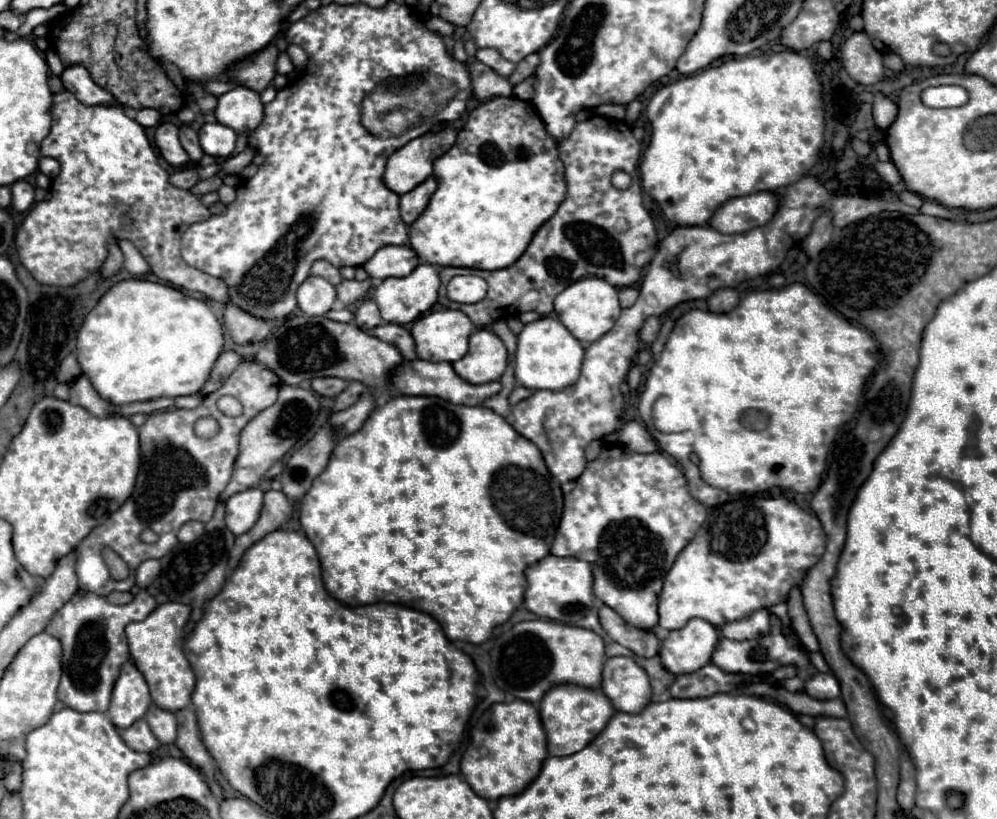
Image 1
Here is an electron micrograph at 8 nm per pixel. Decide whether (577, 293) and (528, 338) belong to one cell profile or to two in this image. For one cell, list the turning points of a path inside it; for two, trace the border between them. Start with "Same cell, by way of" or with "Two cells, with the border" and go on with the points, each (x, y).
Two cells, with the border (553, 315), (556, 315), (561, 320), (561, 323), (585, 345)

